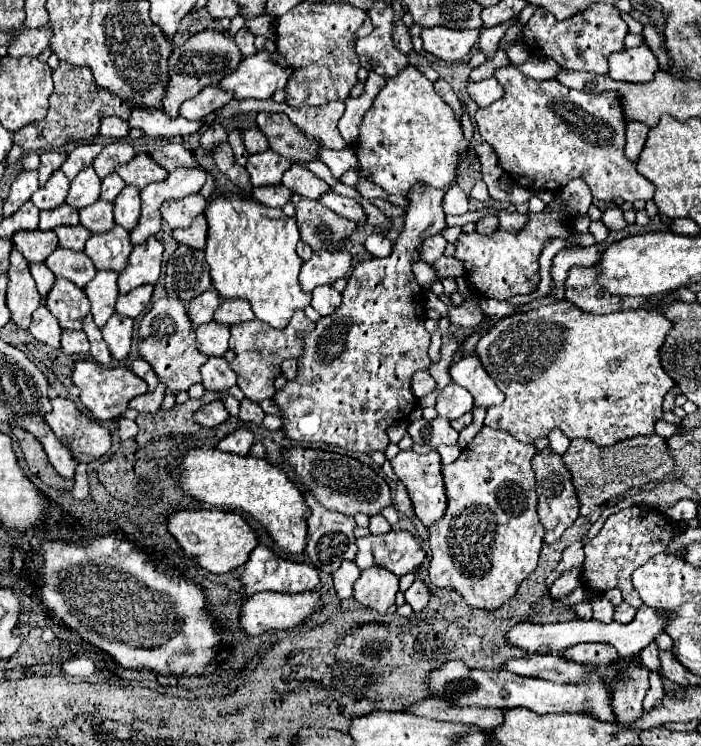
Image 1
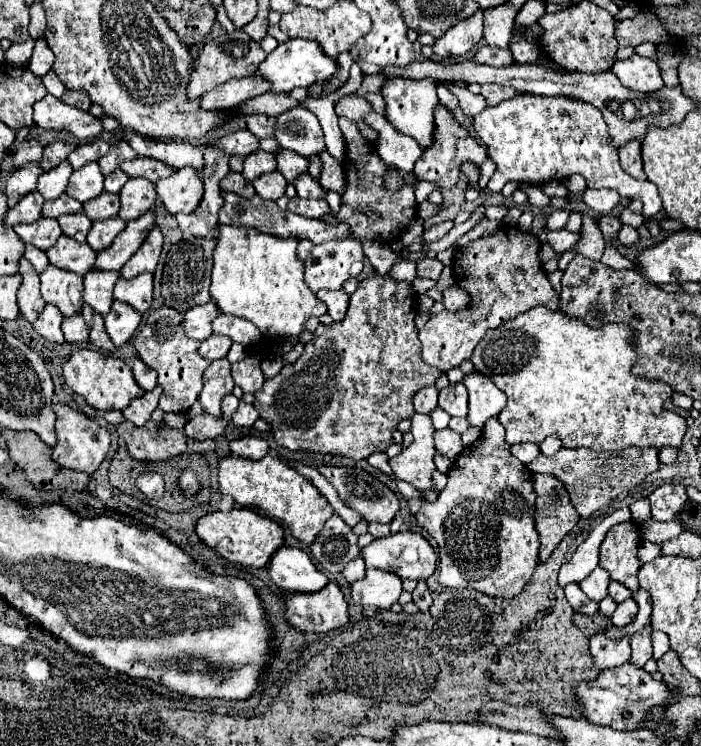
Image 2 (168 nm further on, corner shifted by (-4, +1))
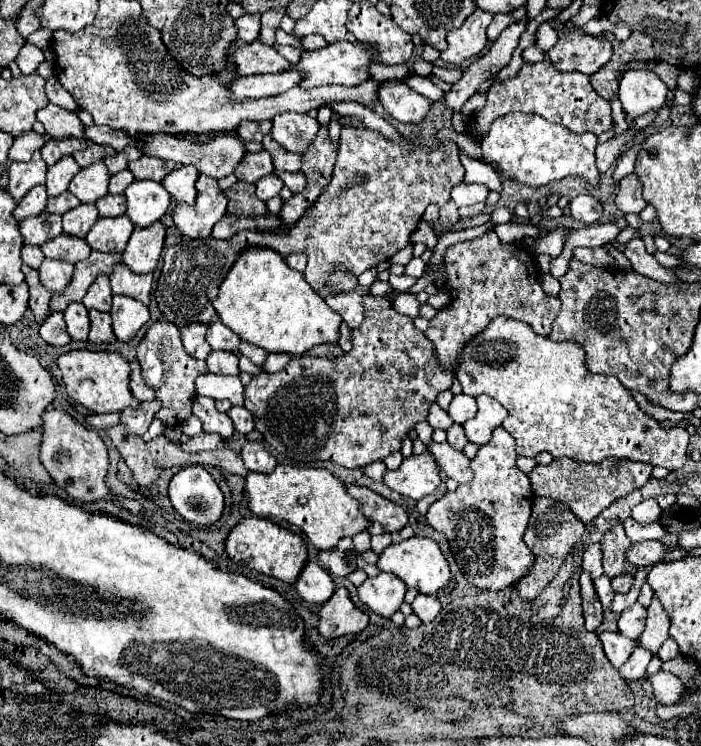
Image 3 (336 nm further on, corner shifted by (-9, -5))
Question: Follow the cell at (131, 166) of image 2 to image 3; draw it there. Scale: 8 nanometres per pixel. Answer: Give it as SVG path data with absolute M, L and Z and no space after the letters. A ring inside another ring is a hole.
M141 156L137 162L129 164L129 170L137 180L155 180L161 182L169 172L181 168L177 162L167 162L157 156Z

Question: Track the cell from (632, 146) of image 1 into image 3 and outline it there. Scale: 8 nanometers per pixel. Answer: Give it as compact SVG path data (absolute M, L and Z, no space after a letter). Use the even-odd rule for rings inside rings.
M629 174L619 182L619 192L617 192L615 204L623 214L631 214L631 212L639 214L647 206L645 198L643 198L643 184L641 184L639 176Z

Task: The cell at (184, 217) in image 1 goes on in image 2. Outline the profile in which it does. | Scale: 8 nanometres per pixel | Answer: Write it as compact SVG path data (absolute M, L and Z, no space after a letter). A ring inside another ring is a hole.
M186 166L176 170L168 178L160 178L156 182L156 192L158 192L158 200L164 202L170 214L176 212L190 214L200 204L204 188L198 172Z

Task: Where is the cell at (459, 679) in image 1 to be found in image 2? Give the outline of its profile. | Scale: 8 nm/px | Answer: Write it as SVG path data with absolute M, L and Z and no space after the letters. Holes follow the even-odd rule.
M626 662L622 666L602 670L600 676L592 682L578 682L576 696L582 704L586 720L600 726L610 726L614 730L636 730L642 726L642 720L654 706L662 704L668 698L672 700L672 690L668 690L664 682L652 680L652 676L644 668Z

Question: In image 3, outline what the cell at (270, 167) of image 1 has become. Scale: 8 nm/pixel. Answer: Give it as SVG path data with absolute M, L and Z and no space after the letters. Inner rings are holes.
M263 150L257 154L251 154L251 152L245 154L245 158L239 162L239 166L235 170L235 176L237 176L237 180L255 184L257 180L261 180L263 176L267 176L271 172L273 172L271 156L267 150Z

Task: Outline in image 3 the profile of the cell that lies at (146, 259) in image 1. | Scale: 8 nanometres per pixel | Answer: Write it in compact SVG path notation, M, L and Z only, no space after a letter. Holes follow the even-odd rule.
M155 222L147 228L133 230L129 244L123 252L123 262L135 274L149 274L157 268L159 256L163 254L163 240L165 240L165 226Z

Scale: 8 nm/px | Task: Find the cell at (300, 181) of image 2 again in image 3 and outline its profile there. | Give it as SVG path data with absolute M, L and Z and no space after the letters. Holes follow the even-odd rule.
M277 172L277 176L285 182L285 186L291 190L291 192L303 192L305 186L307 186L307 180L305 180L305 174L297 172L297 174L289 174L289 172Z

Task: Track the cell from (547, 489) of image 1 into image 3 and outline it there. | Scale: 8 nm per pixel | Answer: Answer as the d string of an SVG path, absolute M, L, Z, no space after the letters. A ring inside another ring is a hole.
M537 496L533 500L533 512L529 518L529 526L525 530L525 544L535 554L535 566L529 572L529 576L525 576L525 580L519 580L515 584L523 600L533 600L555 578L555 574L559 572L563 564L563 558L569 554L569 550L581 538L585 530L583 522L569 508L555 508L555 506L563 506L563 504L553 498L545 498L545 496Z

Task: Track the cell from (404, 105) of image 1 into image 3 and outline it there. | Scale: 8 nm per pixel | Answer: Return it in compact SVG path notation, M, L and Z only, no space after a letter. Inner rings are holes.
M389 80L379 88L379 102L399 122L421 124L431 110L431 100L411 90L405 82Z

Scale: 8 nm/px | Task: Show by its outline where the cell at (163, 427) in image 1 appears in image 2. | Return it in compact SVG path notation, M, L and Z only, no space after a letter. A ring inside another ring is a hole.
M124 420L116 426L116 432L126 440L128 454L138 462L162 462L182 454L206 454L216 448L214 440L190 442L182 430L172 430L164 422L146 422L136 428Z

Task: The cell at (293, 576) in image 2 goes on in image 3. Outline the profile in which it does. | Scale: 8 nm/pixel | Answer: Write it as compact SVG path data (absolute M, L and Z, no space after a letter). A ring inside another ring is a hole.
M307 562L295 580L293 588L299 592L299 596L309 602L309 604L323 604L329 600L335 592L335 582L331 576L317 564L317 562Z

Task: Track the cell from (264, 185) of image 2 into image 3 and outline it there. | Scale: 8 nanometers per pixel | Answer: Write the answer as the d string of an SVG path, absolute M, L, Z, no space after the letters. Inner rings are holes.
M269 174L269 176L263 176L255 186L257 186L257 198L267 202L273 196L277 196L283 190L285 184L283 184L283 180L277 174Z

